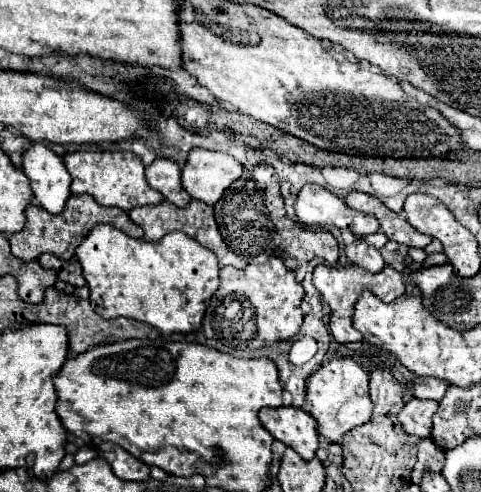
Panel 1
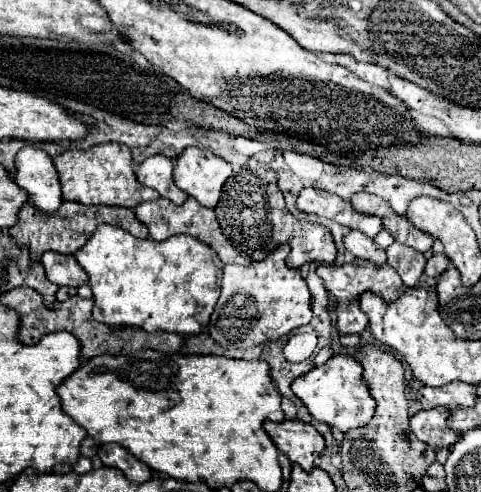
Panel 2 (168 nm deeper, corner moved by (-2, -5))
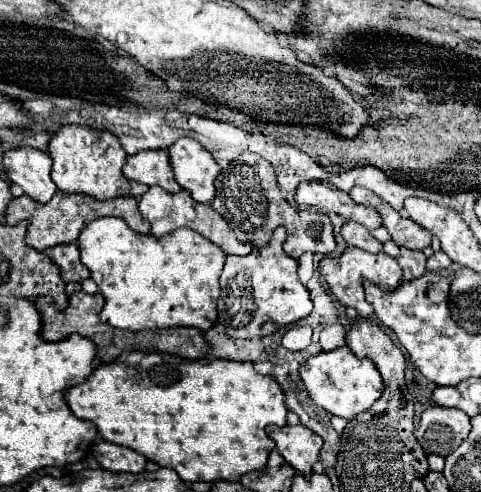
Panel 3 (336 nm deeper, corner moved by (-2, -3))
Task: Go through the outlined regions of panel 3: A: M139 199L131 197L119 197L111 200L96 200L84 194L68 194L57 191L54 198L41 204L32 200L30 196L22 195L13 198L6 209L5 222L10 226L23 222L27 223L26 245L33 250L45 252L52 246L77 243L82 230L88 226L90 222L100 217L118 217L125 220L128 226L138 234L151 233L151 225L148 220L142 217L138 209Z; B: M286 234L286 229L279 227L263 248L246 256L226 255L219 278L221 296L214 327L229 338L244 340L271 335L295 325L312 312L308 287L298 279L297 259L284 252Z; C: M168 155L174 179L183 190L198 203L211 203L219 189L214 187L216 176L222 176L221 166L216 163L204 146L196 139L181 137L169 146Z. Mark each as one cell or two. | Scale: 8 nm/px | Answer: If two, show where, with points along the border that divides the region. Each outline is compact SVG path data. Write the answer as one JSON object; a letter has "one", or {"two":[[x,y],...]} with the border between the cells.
{"A":"one","B":"one","C":"one"}

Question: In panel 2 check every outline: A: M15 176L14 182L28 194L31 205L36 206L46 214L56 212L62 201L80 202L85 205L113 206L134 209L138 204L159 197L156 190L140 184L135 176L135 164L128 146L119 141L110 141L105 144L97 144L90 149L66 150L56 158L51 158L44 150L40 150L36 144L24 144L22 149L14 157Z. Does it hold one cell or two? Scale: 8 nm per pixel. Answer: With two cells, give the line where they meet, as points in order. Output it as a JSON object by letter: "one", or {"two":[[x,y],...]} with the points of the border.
{"A":{"two":[[53,159],[59,180],[63,200]]}}

